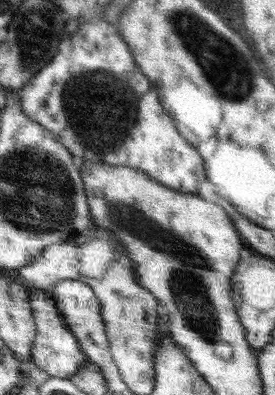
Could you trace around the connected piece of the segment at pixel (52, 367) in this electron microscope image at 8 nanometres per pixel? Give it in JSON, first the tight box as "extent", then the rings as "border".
{"extent":[29,288,87,379],"border":[[[29,288],[30,305],[34,315],[36,337],[31,352],[31,362],[46,372],[46,375],[68,379],[77,374],[86,364],[87,357],[83,354],[78,340],[72,335],[69,327],[64,323],[63,316],[56,309],[51,291],[46,289]]]}

